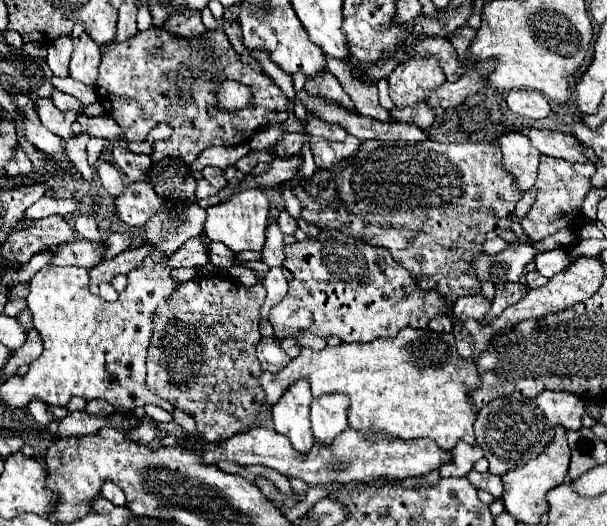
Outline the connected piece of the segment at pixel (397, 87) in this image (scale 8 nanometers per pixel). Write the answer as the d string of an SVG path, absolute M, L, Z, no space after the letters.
M411 59L411 63L395 67L387 81L389 95L401 109L427 103L427 97L445 83L445 75L435 59Z

